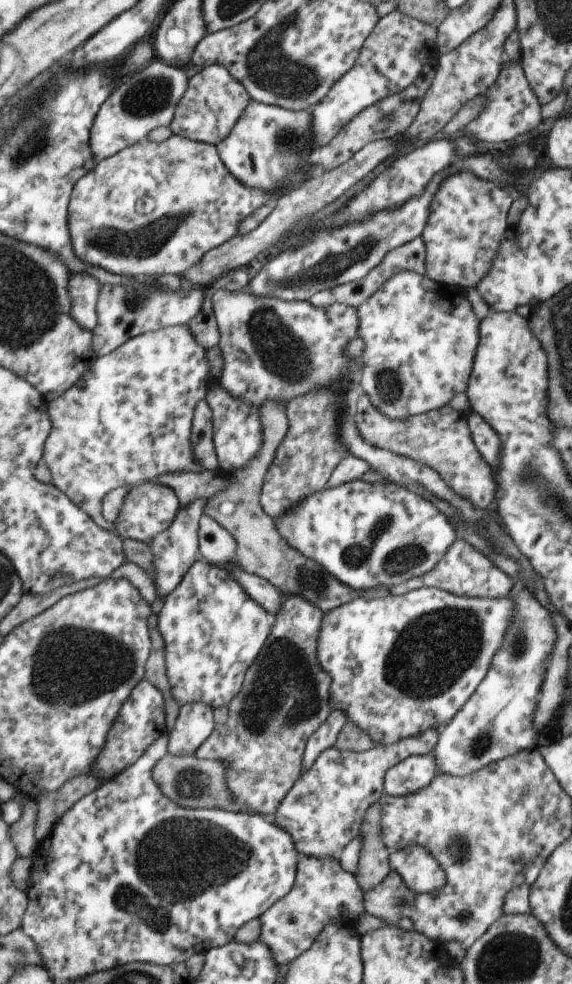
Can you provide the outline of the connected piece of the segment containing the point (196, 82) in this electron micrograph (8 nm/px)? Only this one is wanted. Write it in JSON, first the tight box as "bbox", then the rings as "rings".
{"bbox":[170,63,250,145],"rings":[[[214,63],[204,67],[192,76],[190,86],[179,103],[170,128],[174,135],[217,145],[229,135],[230,129],[248,106],[250,100],[248,93],[244,85],[232,76],[232,72],[226,66]]]}

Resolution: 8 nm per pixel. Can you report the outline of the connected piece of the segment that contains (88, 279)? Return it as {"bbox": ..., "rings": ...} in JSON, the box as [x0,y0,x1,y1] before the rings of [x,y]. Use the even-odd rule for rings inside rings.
{"bbox":[69,275,101,332],"rings":[[[72,275],[69,281],[70,316],[84,330],[92,332],[96,326],[96,302],[101,284],[90,275]]]}

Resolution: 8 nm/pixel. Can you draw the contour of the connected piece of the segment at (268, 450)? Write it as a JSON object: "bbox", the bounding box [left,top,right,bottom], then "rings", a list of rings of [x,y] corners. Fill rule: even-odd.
{"bbox":[204,401,363,613],"rings":[[[267,401],[259,408],[259,420],[263,426],[263,446],[260,447],[259,454],[251,460],[250,463],[242,468],[231,471],[217,470],[218,476],[228,476],[227,485],[213,494],[207,500],[207,506],[204,513],[210,515],[220,526],[224,527],[230,533],[230,536],[236,541],[235,563],[247,573],[259,576],[273,584],[282,593],[292,593],[309,600],[315,604],[323,613],[331,611],[340,605],[352,602],[362,597],[363,591],[356,591],[353,588],[346,587],[337,579],[331,577],[325,570],[315,561],[306,558],[301,552],[292,548],[287,540],[284,539],[276,528],[275,522],[263,511],[262,501],[259,499],[262,494],[264,477],[274,458],[277,446],[284,438],[288,428],[288,419],[286,414],[286,403],[277,403],[276,401]]]}

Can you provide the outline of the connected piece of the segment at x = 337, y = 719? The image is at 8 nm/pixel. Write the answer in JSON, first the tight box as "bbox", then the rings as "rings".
{"bbox":[301,711,348,776],"rings":[[[334,711],[328,715],[326,722],[323,722],[314,734],[307,740],[303,754],[301,776],[314,764],[317,756],[323,750],[331,749],[335,746],[335,740],[339,730],[348,721],[342,711]]]}

